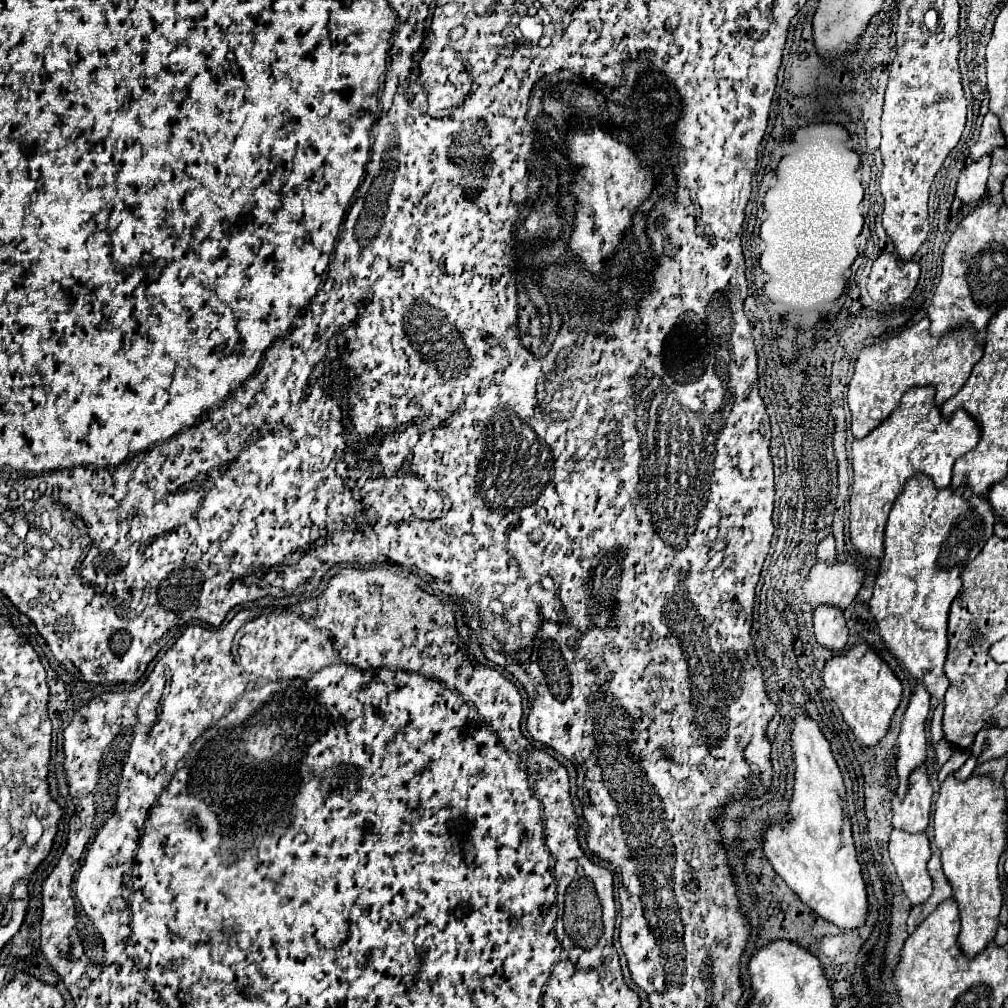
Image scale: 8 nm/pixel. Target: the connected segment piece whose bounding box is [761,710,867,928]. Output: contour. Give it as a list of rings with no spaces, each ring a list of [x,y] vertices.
[[[799,710],[791,720],[791,748],[795,760],[793,796],[785,818],[763,826],[763,852],[775,872],[811,910],[841,928],[859,928],[867,916],[867,892],[845,810],[843,776],[819,724],[805,710]]]

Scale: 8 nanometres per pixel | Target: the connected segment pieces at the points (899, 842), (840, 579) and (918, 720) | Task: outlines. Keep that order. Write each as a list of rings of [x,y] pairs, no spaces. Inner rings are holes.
[[[893,830],[889,838],[889,856],[909,902],[913,906],[927,902],[931,896],[931,876],[927,874],[931,848],[927,836],[923,832],[905,834]]]
[[[849,562],[839,564],[815,564],[801,586],[801,594],[813,608],[829,604],[845,610],[857,596],[865,578],[865,570]]]
[[[917,686],[907,712],[903,716],[901,734],[899,734],[899,748],[897,748],[897,798],[905,798],[909,790],[909,776],[915,768],[925,762],[927,756],[927,740],[925,740],[925,720],[931,708],[931,698],[923,686]]]

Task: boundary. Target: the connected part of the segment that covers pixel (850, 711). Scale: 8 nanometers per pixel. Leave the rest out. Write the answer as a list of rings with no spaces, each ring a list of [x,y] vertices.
[[[859,644],[831,658],[821,672],[821,678],[855,738],[863,746],[877,746],[887,736],[895,710],[901,702],[901,682],[895,678],[891,668],[875,654],[871,646]]]

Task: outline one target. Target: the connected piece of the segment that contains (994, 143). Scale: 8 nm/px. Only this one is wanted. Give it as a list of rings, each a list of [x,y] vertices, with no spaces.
[[[987,112],[985,114],[985,120],[983,120],[983,126],[981,126],[981,134],[979,134],[979,140],[977,144],[971,148],[971,158],[973,160],[981,160],[983,156],[991,154],[995,148],[1003,148],[1005,146],[1005,136],[1001,132],[1001,126],[999,126],[999,120],[995,114]]]

